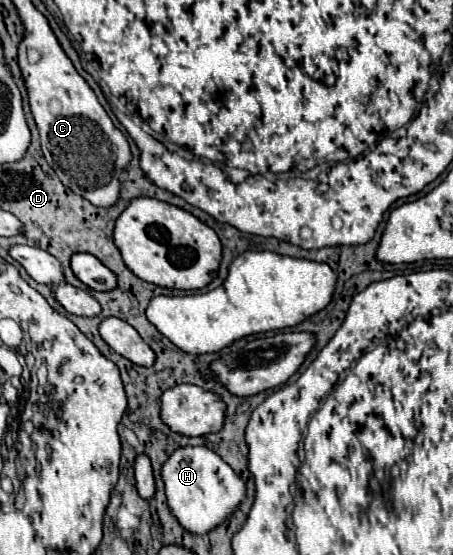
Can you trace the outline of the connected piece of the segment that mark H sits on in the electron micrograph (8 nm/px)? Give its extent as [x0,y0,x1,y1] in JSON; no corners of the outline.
[161,446,245,534]

